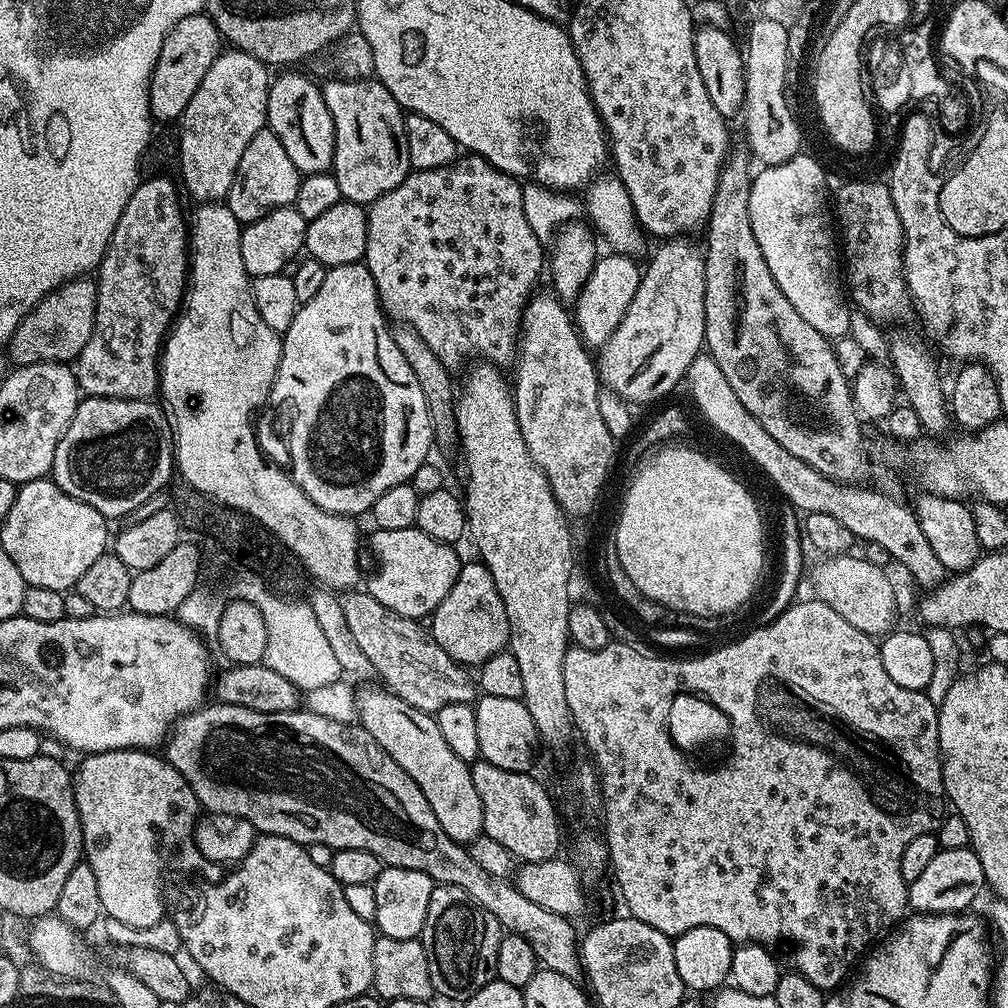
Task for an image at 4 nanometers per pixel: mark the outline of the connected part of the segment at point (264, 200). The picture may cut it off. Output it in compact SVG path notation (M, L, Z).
M271 130L259 132L254 134L254 138L250 138L250 146L246 146L246 154L242 154L242 158L238 162L236 177L226 197L226 207L231 210L234 218L240 221L241 225L247 226L268 212L273 212L276 208L287 208L295 205L301 179L302 173L296 169L294 162L290 162L282 142L278 142L278 138Z

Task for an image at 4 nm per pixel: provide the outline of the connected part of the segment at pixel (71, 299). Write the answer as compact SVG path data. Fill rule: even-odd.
M91 279L71 280L38 301L26 318L8 339L6 356L15 367L45 364L46 362L72 362L90 340L96 313L96 286Z

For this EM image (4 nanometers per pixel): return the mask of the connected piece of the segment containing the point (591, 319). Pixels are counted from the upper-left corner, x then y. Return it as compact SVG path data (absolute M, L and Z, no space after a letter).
M615 254L601 255L596 261L587 283L584 284L580 297L574 304L574 322L578 327L578 334L585 345L596 344L602 346L618 330L630 302L634 302L634 294L640 285L641 271L635 268L633 261L626 256Z

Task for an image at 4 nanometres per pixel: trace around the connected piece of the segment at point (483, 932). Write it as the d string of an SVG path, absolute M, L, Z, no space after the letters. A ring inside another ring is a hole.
M442 884L433 887L419 942L426 950L430 982L437 993L461 1001L468 1000L496 976L498 946L502 929L498 918L468 897L458 886Z

